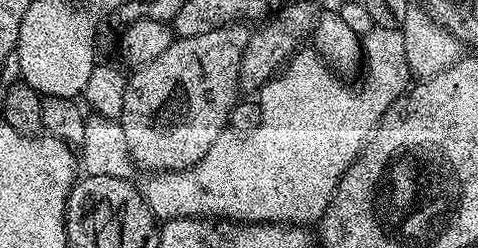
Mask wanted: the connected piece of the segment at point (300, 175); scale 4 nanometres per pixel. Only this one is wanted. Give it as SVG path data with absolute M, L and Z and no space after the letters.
M374 26L369 33L363 38L363 73L365 77L361 80L358 88L352 88L349 84L344 84L342 77L334 72L312 47L305 46L293 53L289 57L287 63L282 67L281 71L268 80L259 90L259 107L261 110L261 120L257 123L257 127L246 131L242 134L237 130L227 130L219 138L215 138L215 142L211 146L211 150L207 150L207 154L199 161L194 168L184 168L182 172L150 172L142 175L139 181L139 191L141 197L147 202L147 206L152 210L153 215L158 221L166 220L182 220L183 218L224 218L229 222L244 222L246 224L299 224L302 226L313 226L320 221L325 215L330 200L333 199L338 184L342 183L345 178L345 172L353 164L358 163L357 156L362 151L366 151L370 136L381 123L383 114L387 114L387 110L391 105L405 95L411 84L411 73L407 66L407 49L403 46L403 34L400 28L378 28Z

